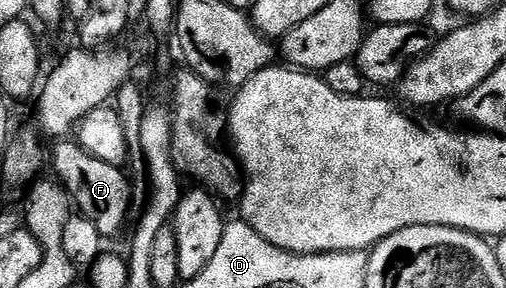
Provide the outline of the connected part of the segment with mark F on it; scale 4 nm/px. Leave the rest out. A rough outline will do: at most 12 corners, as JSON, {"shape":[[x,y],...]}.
{"shape":[[72,138],[50,164],[75,211],[116,236],[128,216],[128,180]]}

